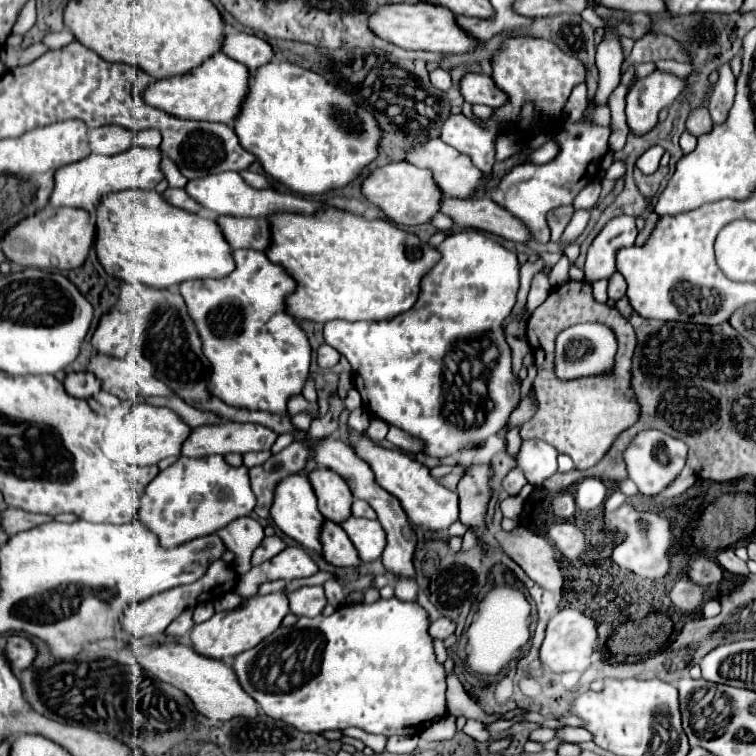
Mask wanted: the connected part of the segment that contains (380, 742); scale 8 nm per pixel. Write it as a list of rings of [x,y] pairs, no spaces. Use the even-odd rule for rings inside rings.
[[[345,729],[343,735],[349,735],[349,737],[355,737],[355,739],[361,739],[367,747],[371,747],[375,753],[383,753],[385,751],[385,743],[387,743],[387,737],[383,735],[371,735],[371,733],[365,733],[361,729]]]

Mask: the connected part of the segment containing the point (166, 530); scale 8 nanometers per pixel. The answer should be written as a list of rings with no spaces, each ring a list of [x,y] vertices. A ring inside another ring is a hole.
[[[221,455],[205,457],[179,457],[173,465],[147,485],[139,521],[159,535],[163,547],[181,545],[195,537],[211,535],[237,517],[245,517],[255,507],[255,495],[247,481],[247,467],[231,467]]]

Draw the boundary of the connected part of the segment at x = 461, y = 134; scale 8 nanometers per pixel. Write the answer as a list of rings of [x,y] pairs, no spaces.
[[[462,113],[450,115],[443,123],[441,139],[457,151],[471,157],[471,161],[485,173],[493,169],[495,147],[493,139],[499,135],[497,121],[486,119],[475,124]]]

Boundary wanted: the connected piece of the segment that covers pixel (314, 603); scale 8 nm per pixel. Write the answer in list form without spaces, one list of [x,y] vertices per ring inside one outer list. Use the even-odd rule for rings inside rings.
[[[321,585],[301,587],[293,593],[289,593],[287,597],[289,597],[289,611],[295,613],[297,617],[315,617],[327,605],[327,597],[325,597]]]

